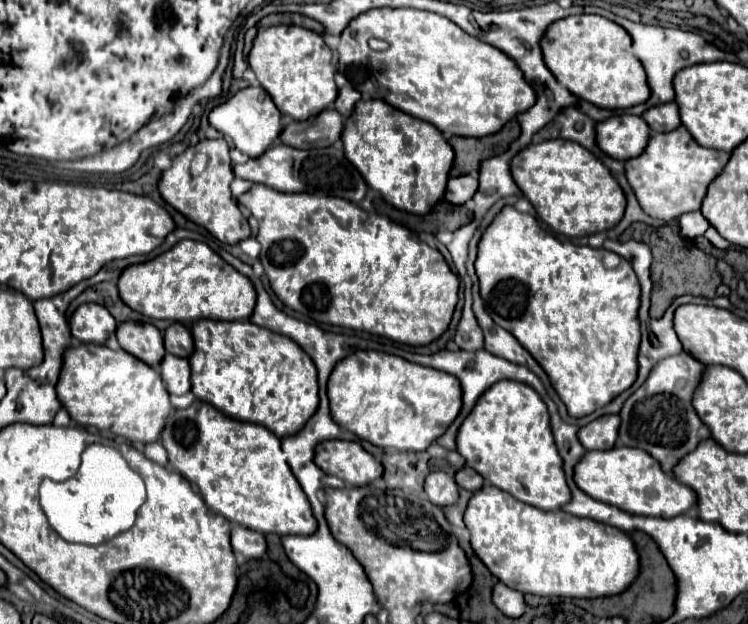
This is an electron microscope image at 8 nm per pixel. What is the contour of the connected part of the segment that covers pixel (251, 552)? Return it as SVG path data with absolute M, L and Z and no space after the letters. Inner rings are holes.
M233 526L233 530L231 530L231 544L233 544L233 550L241 552L249 560L263 558L265 552L267 552L265 536L261 532L253 532L253 530L243 528L243 526Z

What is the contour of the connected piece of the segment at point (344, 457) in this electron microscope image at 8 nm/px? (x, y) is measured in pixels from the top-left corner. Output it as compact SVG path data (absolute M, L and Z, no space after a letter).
M327 440L317 446L315 462L331 476L339 476L353 486L365 486L383 478L383 466L359 442Z

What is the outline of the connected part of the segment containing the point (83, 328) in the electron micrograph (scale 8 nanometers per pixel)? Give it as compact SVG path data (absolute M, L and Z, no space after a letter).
M81 304L71 316L71 334L81 342L105 344L115 328L115 318L101 304Z

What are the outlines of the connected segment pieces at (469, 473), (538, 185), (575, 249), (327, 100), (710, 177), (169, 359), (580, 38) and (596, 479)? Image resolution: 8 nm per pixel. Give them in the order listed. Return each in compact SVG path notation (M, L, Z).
M469 466L463 468L463 470L459 470L457 476L455 476L455 480L457 480L457 484L459 484L461 488L471 490L471 492L481 490L483 484L485 484L485 478L483 478L479 472L475 472L473 468L469 468Z
M547 140L531 144L513 158L511 174L535 206L539 218L559 234L579 238L607 232L615 228L625 214L627 198L619 182L599 158L577 146L577 142Z
M505 206L479 242L475 270L487 312L541 364L573 418L603 408L635 382L637 346L641 344L637 318L641 286L627 260L621 260L615 268L605 268L603 250L561 242L557 236L541 230L533 214L523 214L513 206Z
M271 26L261 30L249 52L249 66L273 98L279 112L293 120L309 120L337 98L331 50L323 42L323 36L313 30L301 26Z
M679 126L673 132L653 134L645 152L625 162L625 174L637 194L641 208L653 218L673 222L681 214L701 208L707 186L721 174L729 158L729 152L699 146L685 126Z
M165 354L161 360L159 372L163 376L163 382L167 386L169 394L187 394L191 390L191 368L187 358L179 358L173 354Z
M569 16L549 26L541 40L543 58L553 76L577 98L599 108L625 110L649 100L645 70L631 50L631 36L603 16Z
M623 446L611 448L607 452L587 452L585 458L575 466L575 482L589 496L617 506L629 514L675 518L697 504L695 490L665 474L661 464L641 448Z

